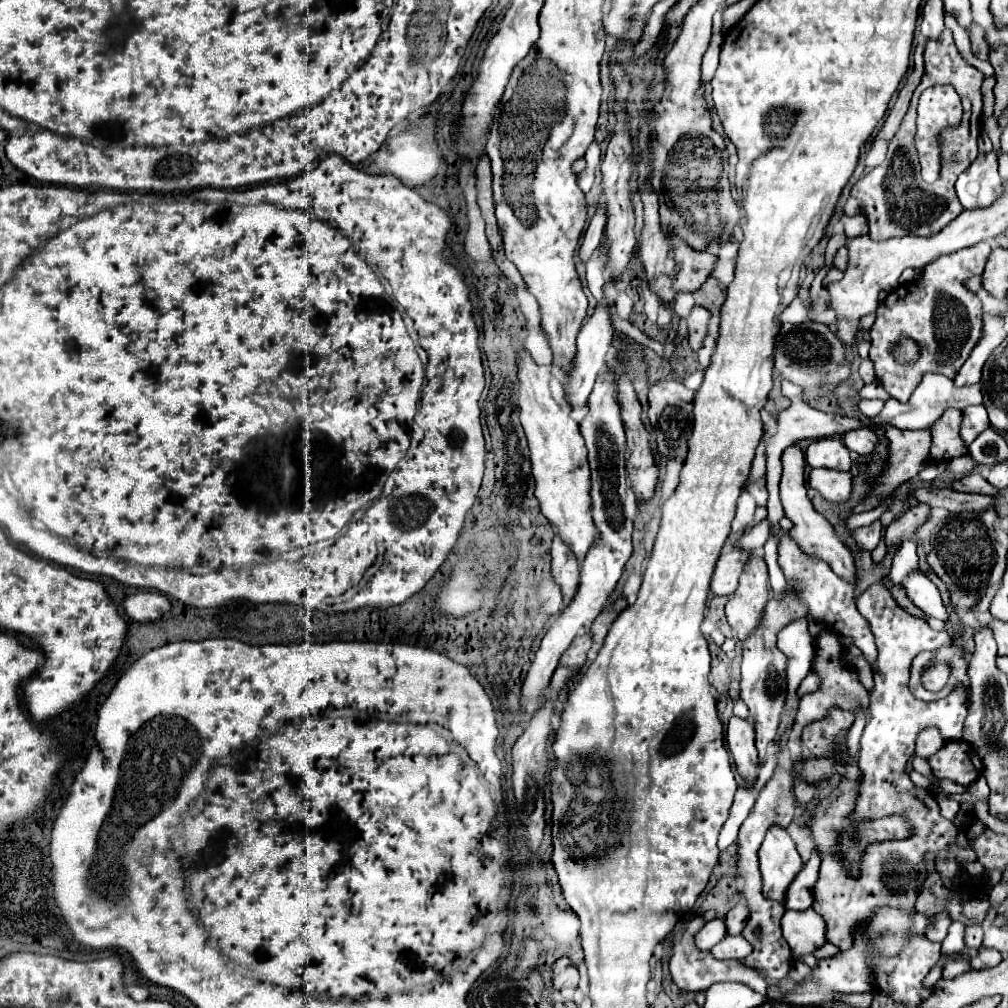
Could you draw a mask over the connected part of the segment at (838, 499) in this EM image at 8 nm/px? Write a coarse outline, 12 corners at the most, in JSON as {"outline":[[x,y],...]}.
{"outline":[[813,469],[809,483],[831,503],[845,503],[853,475]]}

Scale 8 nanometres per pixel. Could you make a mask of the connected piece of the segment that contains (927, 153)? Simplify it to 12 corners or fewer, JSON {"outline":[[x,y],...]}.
{"outline":[[949,85],[929,87],[917,107],[917,151],[925,183],[939,179],[939,133],[961,123]]}

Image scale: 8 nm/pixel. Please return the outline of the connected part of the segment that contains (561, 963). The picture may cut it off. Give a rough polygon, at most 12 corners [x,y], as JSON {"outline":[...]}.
{"outline":[[569,957],[555,965],[555,987],[577,987],[579,971]]}

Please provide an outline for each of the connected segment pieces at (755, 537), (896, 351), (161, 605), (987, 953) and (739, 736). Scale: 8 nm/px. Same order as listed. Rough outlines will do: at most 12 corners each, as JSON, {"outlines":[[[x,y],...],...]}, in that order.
{"outlines":[[[767,521],[749,529],[739,543],[759,551],[769,537]],[[901,339],[893,347],[897,363],[913,365],[919,347],[911,339]],[[151,591],[127,597],[123,607],[135,621],[155,621],[171,611],[169,599]],[[983,949],[971,959],[971,969],[989,969],[1001,963],[997,949]],[[731,717],[727,745],[737,773],[753,783],[759,757],[755,729]]]}

